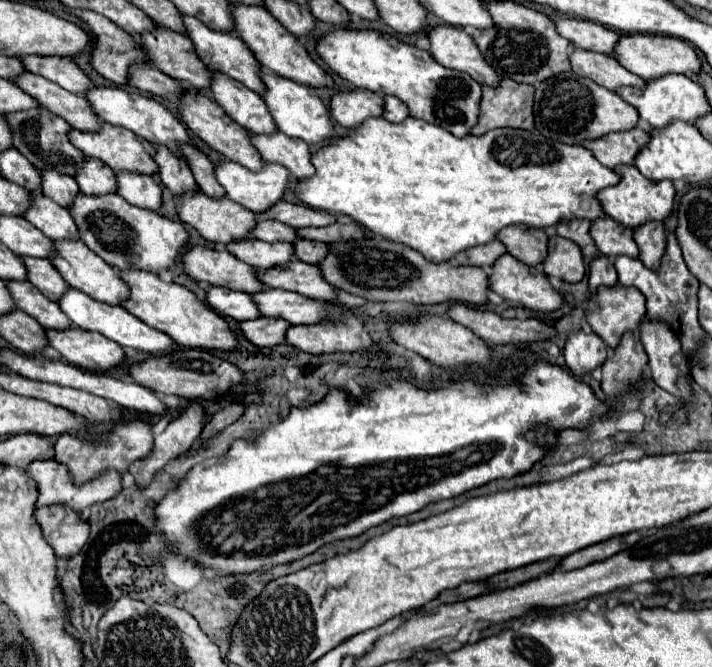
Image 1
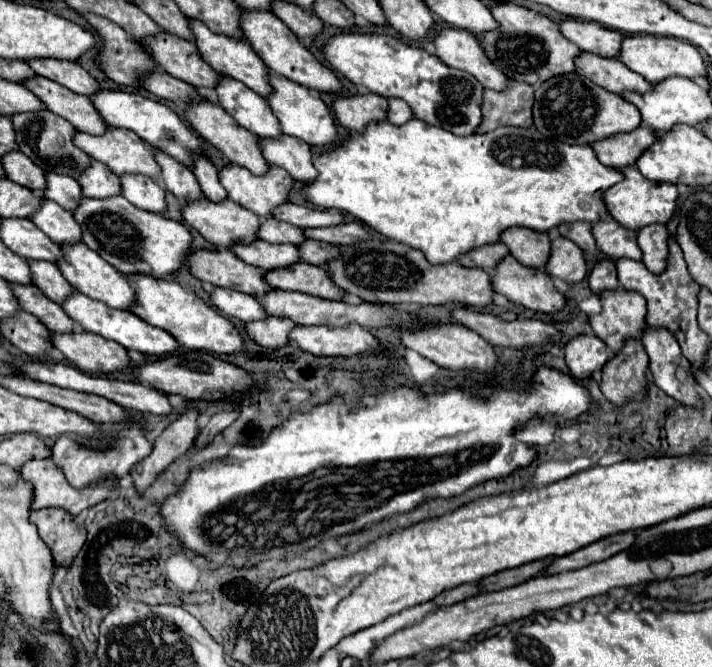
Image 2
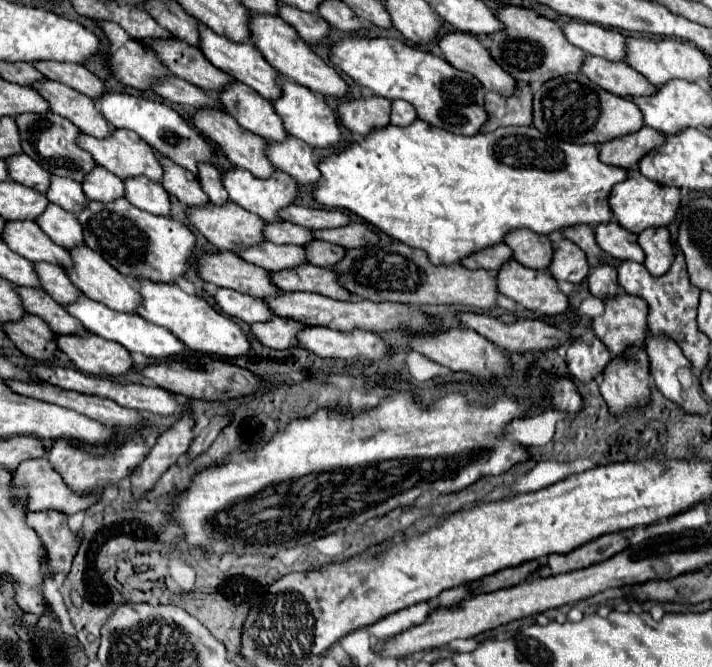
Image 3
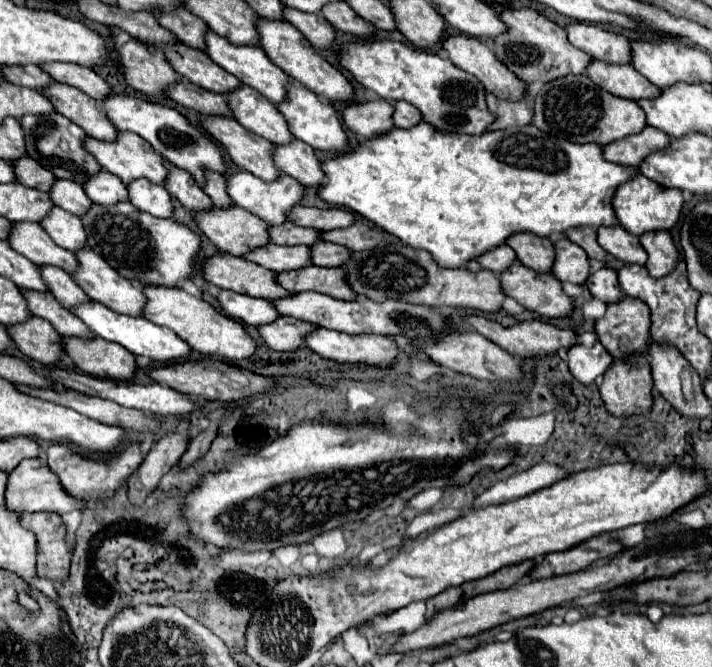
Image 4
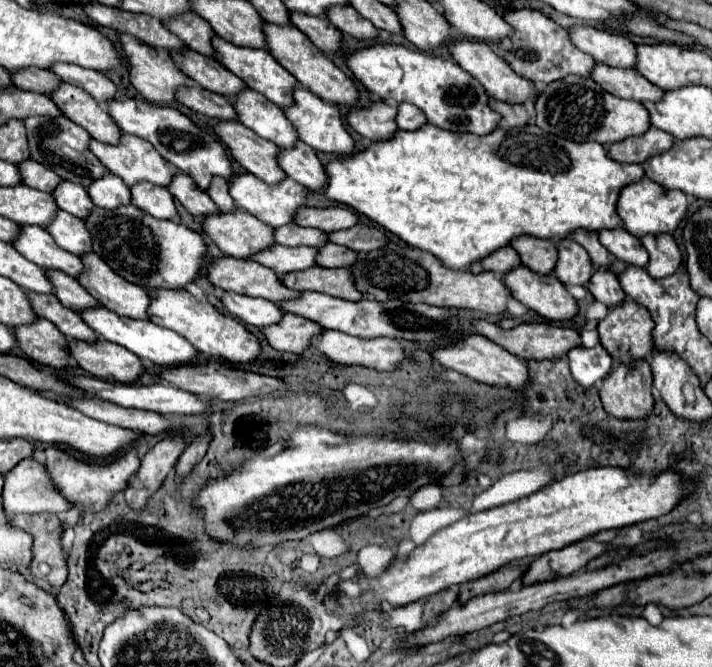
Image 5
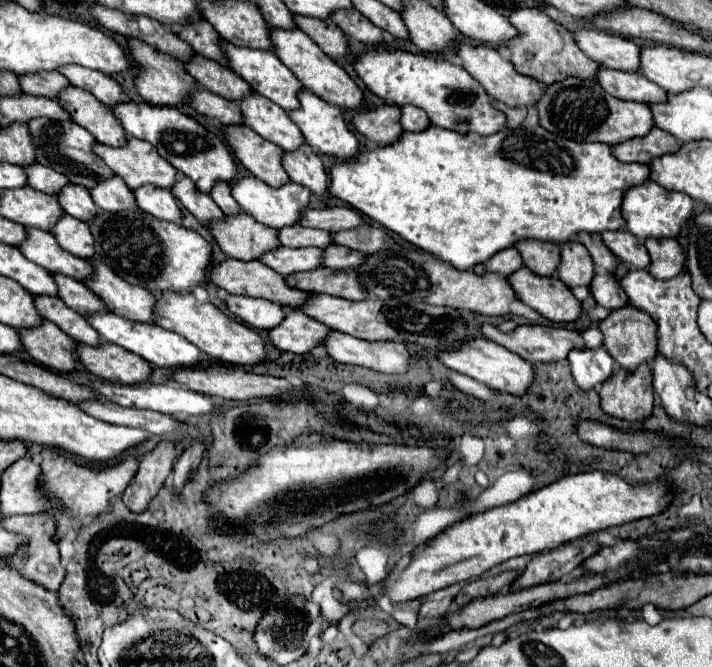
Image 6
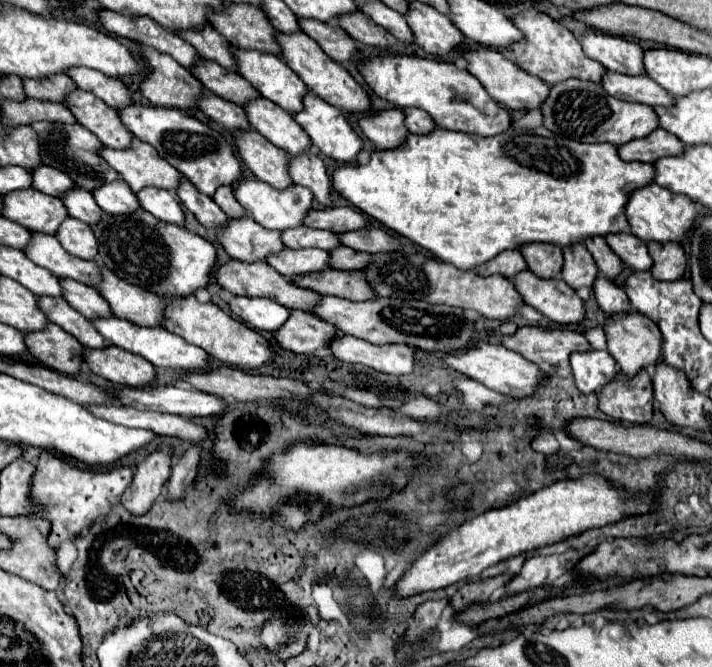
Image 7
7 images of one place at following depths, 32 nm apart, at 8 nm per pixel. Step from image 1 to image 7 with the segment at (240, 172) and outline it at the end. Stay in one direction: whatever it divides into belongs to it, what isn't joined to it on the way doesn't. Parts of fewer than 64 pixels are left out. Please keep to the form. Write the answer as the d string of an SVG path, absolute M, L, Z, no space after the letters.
M242 180L236 188L234 188L234 196L236 200L246 208L246 212L264 228L268 230L288 230L288 228L296 228L304 224L304 218L308 216L308 212L312 210L312 192L304 186L290 186L286 190L276 190L260 180Z

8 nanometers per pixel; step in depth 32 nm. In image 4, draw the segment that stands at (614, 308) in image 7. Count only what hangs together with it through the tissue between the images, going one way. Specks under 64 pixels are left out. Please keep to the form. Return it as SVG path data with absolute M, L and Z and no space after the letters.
M600 268L588 278L588 290L594 298L602 300L604 304L614 304L624 298L624 292L618 284L618 274L610 268Z

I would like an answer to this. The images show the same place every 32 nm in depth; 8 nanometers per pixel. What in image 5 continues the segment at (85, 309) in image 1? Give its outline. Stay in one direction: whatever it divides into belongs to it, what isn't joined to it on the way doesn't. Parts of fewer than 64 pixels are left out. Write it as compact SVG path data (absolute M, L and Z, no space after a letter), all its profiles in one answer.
M100 306L100 308L92 308L92 310L84 310L80 312L80 316L84 318L84 322L102 338L114 344L124 346L126 350L134 352L140 358L148 358L150 362L164 366L164 368L174 368L174 366L184 366L184 364L192 364L192 360L198 356L198 350L184 340L180 334L172 332L172 330L164 330L160 326L156 326L154 322L146 322L146 320L132 320L132 318L124 318L124 316L116 316L114 312L110 312L108 308Z

